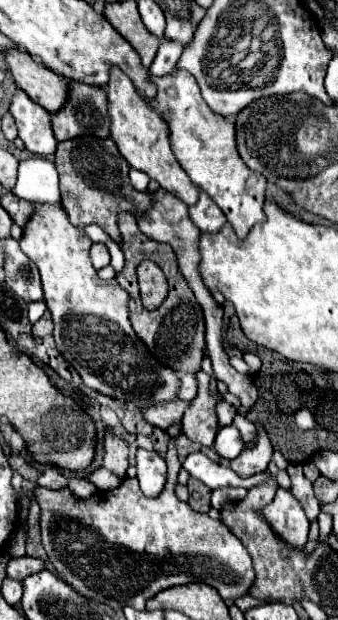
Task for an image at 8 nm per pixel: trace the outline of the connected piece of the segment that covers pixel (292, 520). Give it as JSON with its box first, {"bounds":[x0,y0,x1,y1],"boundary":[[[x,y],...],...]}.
{"bounds":[260,490,310,550],"boundary":[[[278,490],[274,500],[260,510],[272,532],[294,550],[302,550],[308,540],[310,522],[300,502],[286,490]]]}

